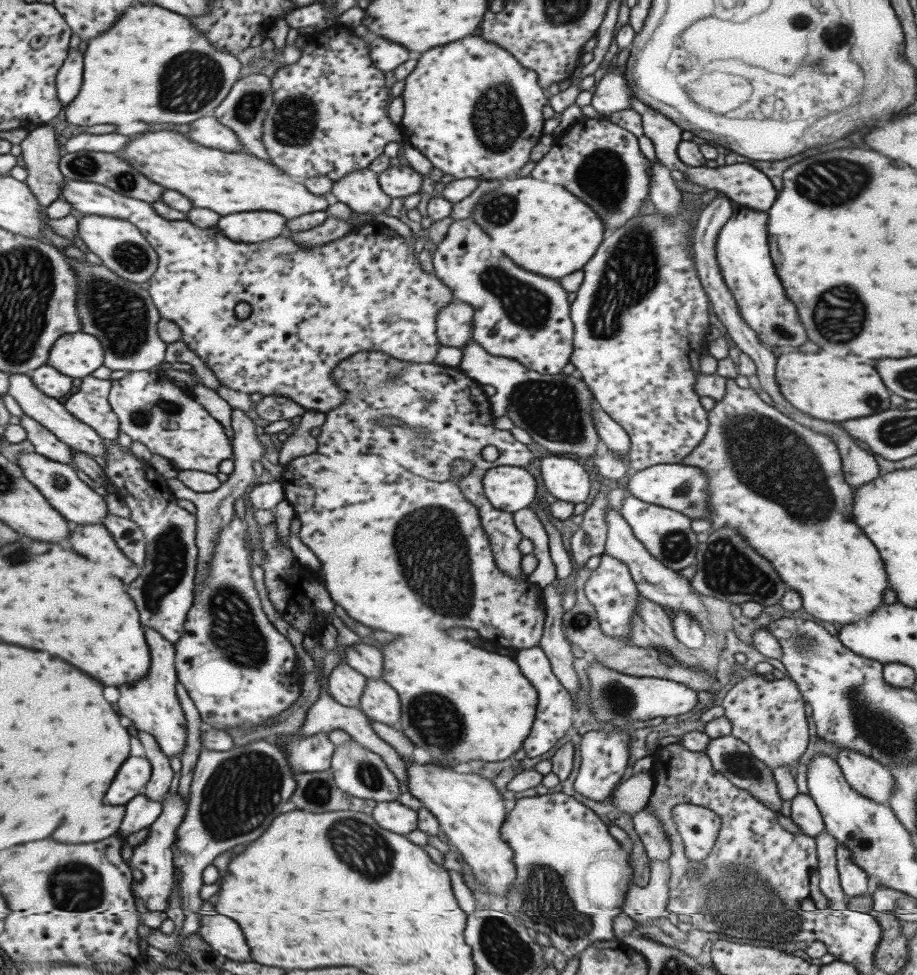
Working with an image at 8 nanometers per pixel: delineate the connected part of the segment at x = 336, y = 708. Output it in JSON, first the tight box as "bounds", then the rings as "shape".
{"bounds":[299,689,408,793],"shape":[[[321,689],[319,697],[315,699],[315,702],[313,702],[311,707],[306,711],[304,722],[302,726],[299,727],[299,735],[313,735],[321,732],[328,733],[333,729],[346,732],[351,741],[355,741],[357,744],[363,745],[375,754],[378,754],[391,773],[397,777],[399,793],[404,793],[408,790],[406,766],[404,762],[389,744],[381,740],[381,738],[373,732],[371,725],[369,725],[369,719],[363,714],[363,711],[359,708],[341,706],[341,704],[333,700],[333,697],[328,693],[327,689]]]}

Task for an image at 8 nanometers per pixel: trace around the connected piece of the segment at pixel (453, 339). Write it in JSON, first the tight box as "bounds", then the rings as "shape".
{"bounds":[435,299,473,349],"shape":[[[456,299],[447,302],[435,316],[435,337],[443,346],[461,349],[471,340],[473,309]]]}

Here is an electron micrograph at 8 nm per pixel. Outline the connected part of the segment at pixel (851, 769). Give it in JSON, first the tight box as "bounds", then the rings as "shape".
{"bounds":[835,749,893,807],"shape":[[[838,749],[835,760],[845,782],[855,792],[871,798],[873,802],[889,807],[889,796],[893,790],[893,775],[889,769],[869,756],[853,750]]]}

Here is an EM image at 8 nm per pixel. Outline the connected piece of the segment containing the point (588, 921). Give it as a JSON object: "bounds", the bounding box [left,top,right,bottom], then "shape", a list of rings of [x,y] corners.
{"bounds":[499,792,633,958],"shape":[[[561,792],[541,795],[534,794],[532,797],[521,797],[516,800],[513,809],[505,814],[505,820],[503,820],[499,831],[501,831],[501,839],[511,847],[513,852],[512,862],[516,869],[515,881],[510,891],[507,892],[507,896],[505,896],[507,903],[504,911],[506,913],[517,918],[519,923],[525,926],[525,928],[545,934],[549,938],[551,946],[557,951],[562,952],[567,958],[579,955],[583,948],[587,948],[591,942],[601,942],[614,938],[612,931],[613,920],[622,913],[623,898],[625,898],[629,882],[633,880],[633,868],[630,866],[629,854],[621,849],[620,844],[615,841],[613,836],[609,835],[607,826],[605,826],[604,822],[601,822],[601,819],[597,818],[589,808],[585,808],[585,805],[577,802],[577,800],[573,800],[573,797],[565,796]]]}

